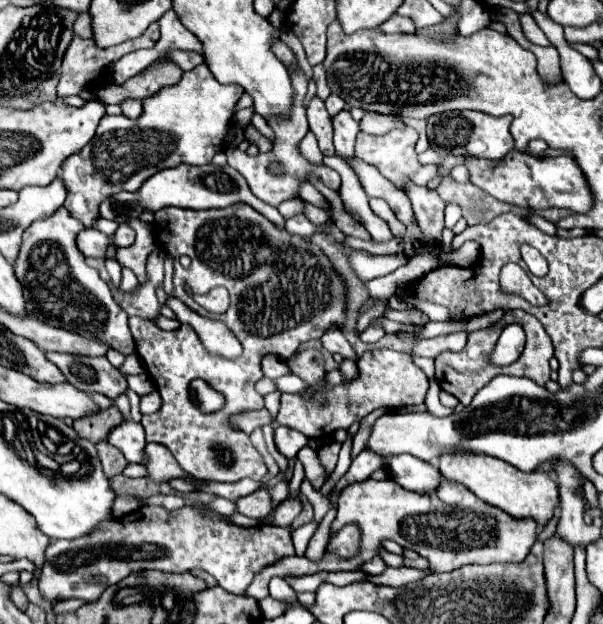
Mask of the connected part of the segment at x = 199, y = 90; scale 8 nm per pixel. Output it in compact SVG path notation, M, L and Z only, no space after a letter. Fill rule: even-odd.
M206 64L196 66L190 72L184 72L178 84L164 86L156 94L142 98L142 116L138 120L128 120L122 114L120 116L104 116L100 120L96 136L76 154L72 154L60 172L60 178L64 180L68 188L68 196L64 202L64 208L78 218L84 228L94 228L94 222L100 218L98 206L108 198L118 194L120 190L130 190L134 192L140 188L140 184L164 170L164 168L174 168L178 164L208 164L212 156L218 150L224 150L224 134L230 128L230 118L232 118L232 108L238 102L238 98L244 94L240 86L234 84L220 84L212 72L208 70Z

